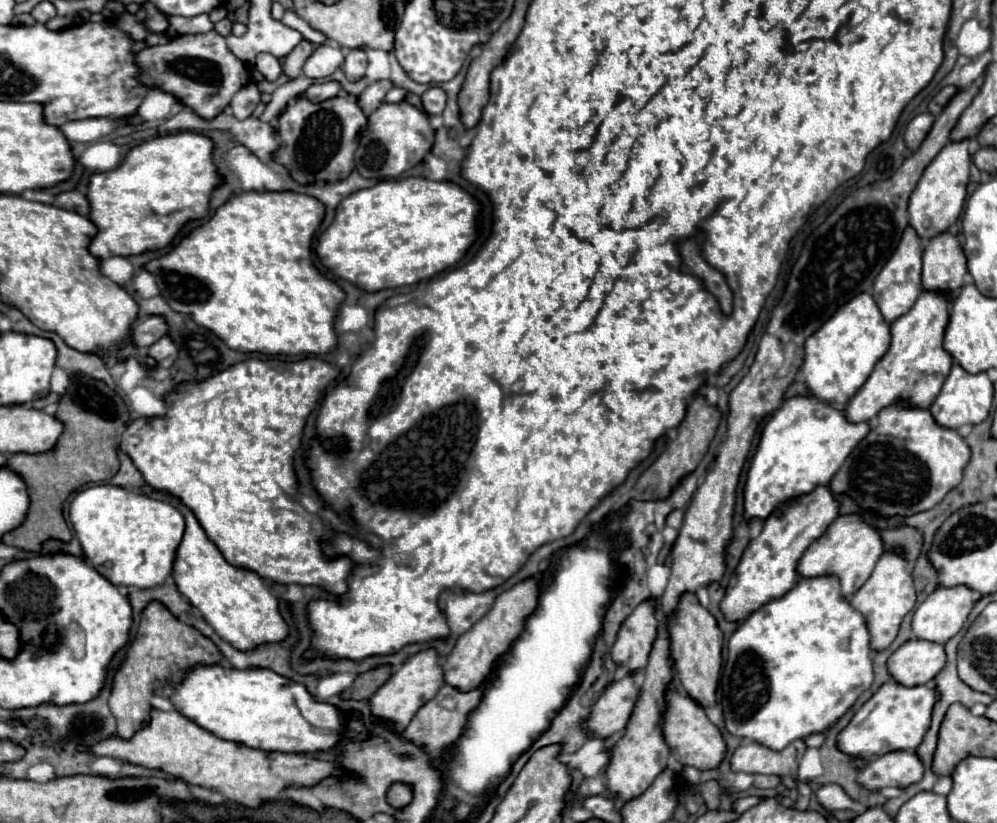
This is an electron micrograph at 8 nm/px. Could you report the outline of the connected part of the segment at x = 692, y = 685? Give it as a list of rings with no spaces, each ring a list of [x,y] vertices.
[[[684,594],[680,598],[678,610],[670,618],[670,644],[672,656],[676,660],[676,672],[682,688],[688,692],[692,700],[710,708],[716,704],[716,688],[722,668],[722,632],[714,620],[714,616],[700,606],[694,594]]]

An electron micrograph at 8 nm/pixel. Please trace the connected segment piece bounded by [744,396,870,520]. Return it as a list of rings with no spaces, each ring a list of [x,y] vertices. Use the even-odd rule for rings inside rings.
[[[794,396],[784,400],[784,404],[772,414],[772,418],[766,422],[762,430],[762,438],[758,444],[758,450],[754,454],[754,460],[748,470],[746,488],[744,488],[744,518],[766,518],[772,512],[778,510],[778,506],[786,498],[794,498],[806,492],[812,492],[820,484],[828,484],[838,468],[844,464],[846,456],[858,446],[860,440],[866,438],[866,432],[870,432],[870,424],[850,424],[846,416],[842,416],[844,410],[838,410],[826,402],[814,400],[814,396]]]

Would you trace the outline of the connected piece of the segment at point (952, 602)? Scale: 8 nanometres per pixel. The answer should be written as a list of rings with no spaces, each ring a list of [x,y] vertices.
[[[954,586],[954,588],[936,588],[914,612],[912,616],[912,634],[914,638],[922,638],[922,640],[930,640],[930,642],[938,642],[944,644],[948,642],[952,636],[956,636],[962,626],[966,624],[974,604],[978,602],[980,594],[966,588],[966,586]]]

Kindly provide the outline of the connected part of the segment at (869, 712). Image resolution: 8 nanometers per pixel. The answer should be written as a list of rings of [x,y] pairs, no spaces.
[[[886,682],[838,734],[838,748],[854,758],[868,758],[892,750],[916,750],[922,742],[922,736],[926,734],[926,728],[930,728],[936,702],[938,690],[932,684],[910,688],[898,682]]]

